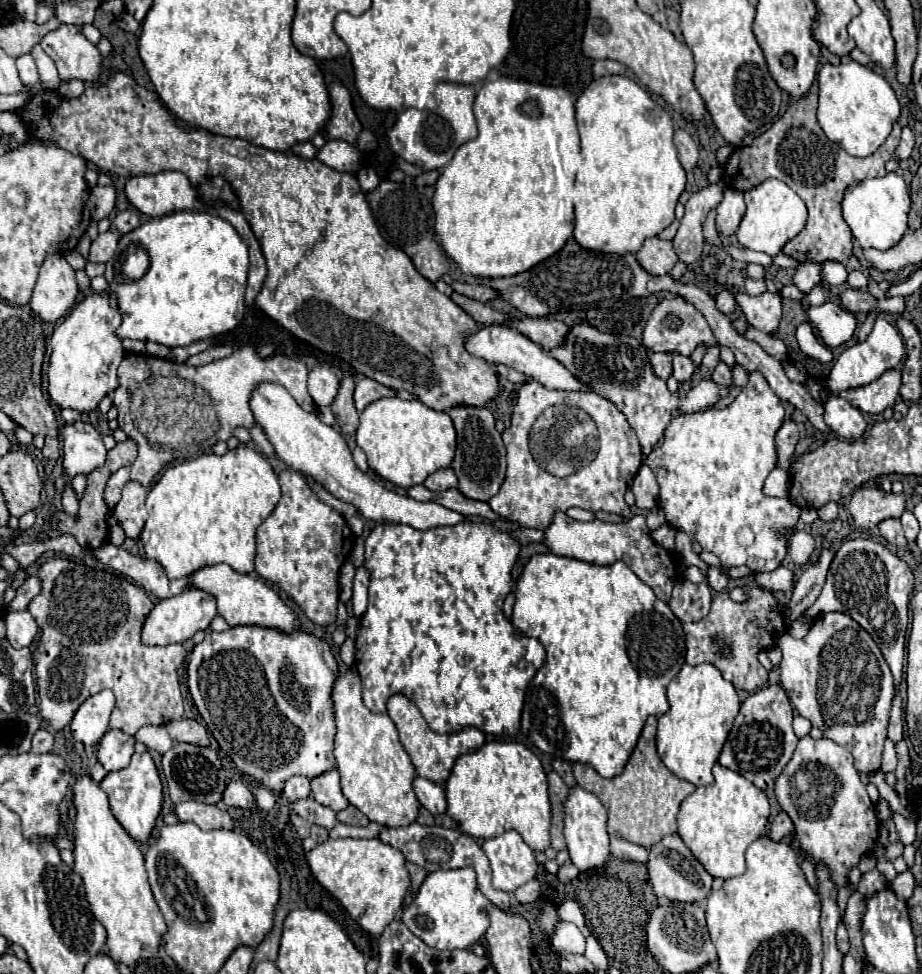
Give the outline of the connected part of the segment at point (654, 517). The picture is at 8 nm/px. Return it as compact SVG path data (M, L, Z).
M659 507L651 509L651 511L649 511L649 515L647 515L647 525L649 525L649 529L653 531L653 529L661 527L663 523L665 523L665 515L663 515L663 511L661 511Z

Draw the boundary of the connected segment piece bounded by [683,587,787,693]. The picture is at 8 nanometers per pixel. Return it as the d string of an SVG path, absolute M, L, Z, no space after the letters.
M745 587L749 593L747 603L735 603L727 593L719 593L713 599L711 613L697 623L683 623L687 635L687 655L685 661L689 665L713 663L727 681L735 685L735 689L757 691L767 683L767 671L757 661L757 653L761 649L773 647L775 637L787 631L785 623L785 607L777 603L777 599L759 587Z

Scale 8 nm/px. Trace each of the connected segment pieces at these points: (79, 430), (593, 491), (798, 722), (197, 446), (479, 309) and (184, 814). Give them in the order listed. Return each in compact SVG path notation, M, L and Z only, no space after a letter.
M89 423L63 427L63 471L69 477L89 475L105 463L103 441L99 431Z
M529 379L517 391L511 427L503 433L503 441L507 452L505 481L499 493L489 499L491 509L501 517L533 529L547 529L553 515L569 507L631 517L623 497L627 479L635 477L641 467L643 453L625 415L601 395L545 389L539 381Z
M797 715L797 717L793 719L793 731L795 731L797 737L805 737L805 735L809 735L809 731L811 731L811 721L807 721L805 717Z
M249 345L237 348L231 357L203 367L189 367L168 359L127 353L119 365L119 387L115 389L113 405L119 411L119 427L137 443L139 455L133 465L121 467L109 477L105 487L105 501L109 509L113 509L121 499L121 489L127 481L137 481L149 487L163 465L175 457L193 459L203 453L211 453L211 447L217 441L227 441L237 427L251 429L257 425L249 399L259 383L267 381L283 385L299 407L313 413L317 407L307 393L307 375L309 369L300 359L281 354L261 359L256 348Z
M451 295L451 299L453 299L467 315L471 315L471 317L473 317L477 323L481 323L481 325L491 325L491 323L505 323L505 321L509 321L509 317L507 317L505 313L499 313L499 311L495 311L493 307L483 305L483 303L475 301L475 299L469 299L469 297L465 297L465 295Z
M187 801L175 805L175 815L181 821L191 821L201 829L233 829L231 815L227 811L221 811L217 805Z

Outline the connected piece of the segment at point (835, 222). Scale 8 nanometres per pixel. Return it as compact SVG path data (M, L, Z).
M813 85L813 89L807 95L803 95L797 103L793 103L785 111L785 115L779 121L775 121L765 133L757 135L751 145L737 147L731 153L723 169L723 181L727 185L729 177L731 187L739 191L747 191L769 177L785 181L805 201L809 209L809 219L805 229L789 243L785 243L783 253L797 259L799 263L839 261L845 265L853 255L853 235L841 213L843 193L853 183L887 173L885 163L893 159L893 153L899 145L901 125L895 123L887 141L873 155L859 159L851 157L847 151L843 151L825 137L825 133L817 123L815 111L817 111L817 87Z

